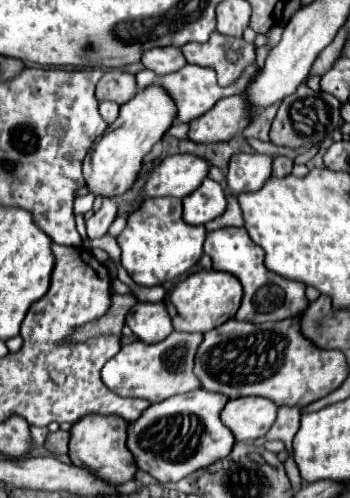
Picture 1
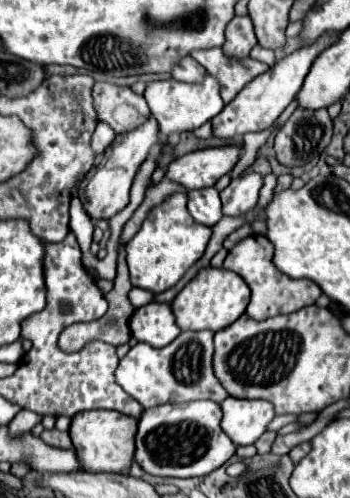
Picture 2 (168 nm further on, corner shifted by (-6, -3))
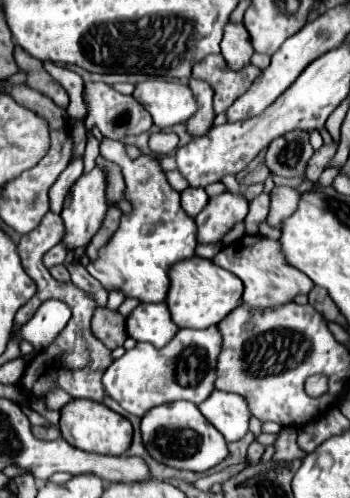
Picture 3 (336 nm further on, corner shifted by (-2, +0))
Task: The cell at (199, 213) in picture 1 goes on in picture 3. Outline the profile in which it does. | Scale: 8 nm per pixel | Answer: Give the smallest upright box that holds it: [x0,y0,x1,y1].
[182,188,208,216]

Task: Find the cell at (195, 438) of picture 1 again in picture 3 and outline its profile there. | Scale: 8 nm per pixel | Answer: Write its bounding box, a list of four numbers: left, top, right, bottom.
[142,400,228,472]

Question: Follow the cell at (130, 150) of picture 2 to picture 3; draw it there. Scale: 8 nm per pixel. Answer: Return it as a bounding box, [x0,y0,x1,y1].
[62,168,106,250]

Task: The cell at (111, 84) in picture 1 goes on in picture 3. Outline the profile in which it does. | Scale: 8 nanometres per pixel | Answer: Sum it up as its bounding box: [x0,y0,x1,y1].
[84,82,152,140]

